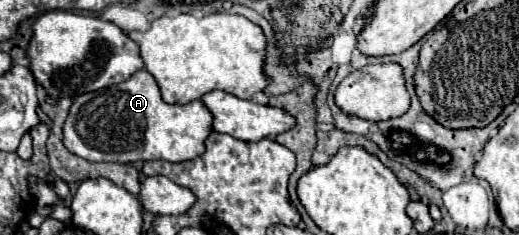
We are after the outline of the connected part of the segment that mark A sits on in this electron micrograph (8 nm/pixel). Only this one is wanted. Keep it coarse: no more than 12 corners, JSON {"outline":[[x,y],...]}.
{"outline":[[139,70],[77,96],[63,144],[91,162],[185,162],[213,114]]}

